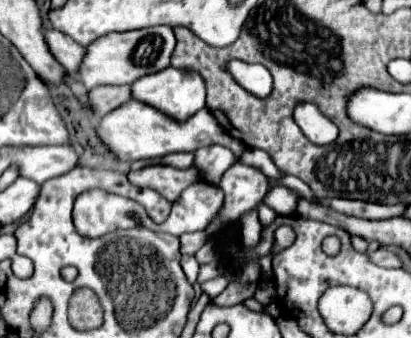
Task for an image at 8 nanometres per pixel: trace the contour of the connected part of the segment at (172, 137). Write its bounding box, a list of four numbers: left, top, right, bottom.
[96,100,238,162]

